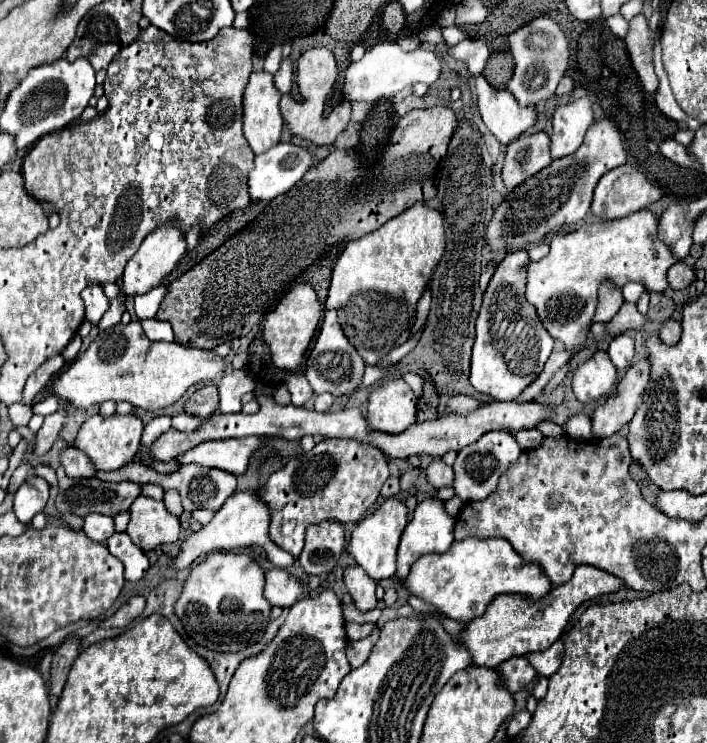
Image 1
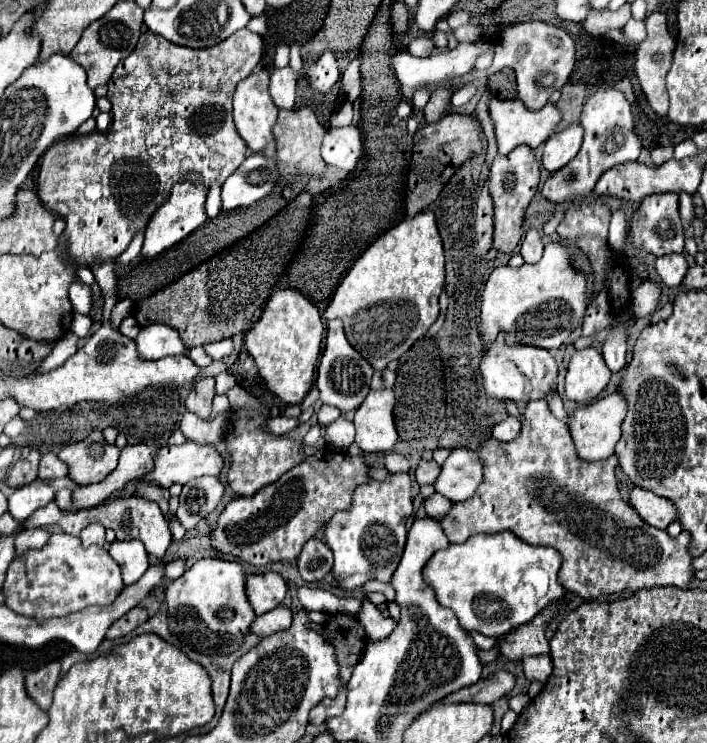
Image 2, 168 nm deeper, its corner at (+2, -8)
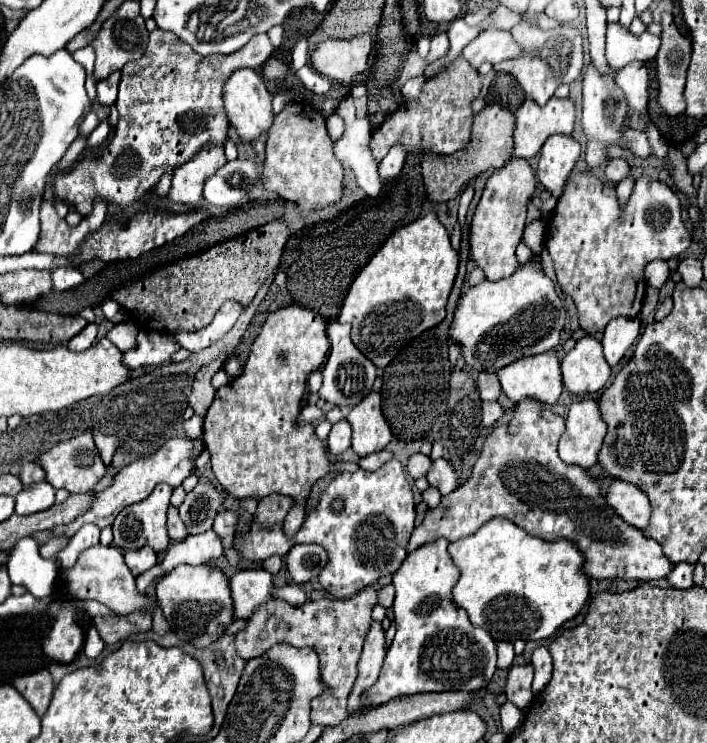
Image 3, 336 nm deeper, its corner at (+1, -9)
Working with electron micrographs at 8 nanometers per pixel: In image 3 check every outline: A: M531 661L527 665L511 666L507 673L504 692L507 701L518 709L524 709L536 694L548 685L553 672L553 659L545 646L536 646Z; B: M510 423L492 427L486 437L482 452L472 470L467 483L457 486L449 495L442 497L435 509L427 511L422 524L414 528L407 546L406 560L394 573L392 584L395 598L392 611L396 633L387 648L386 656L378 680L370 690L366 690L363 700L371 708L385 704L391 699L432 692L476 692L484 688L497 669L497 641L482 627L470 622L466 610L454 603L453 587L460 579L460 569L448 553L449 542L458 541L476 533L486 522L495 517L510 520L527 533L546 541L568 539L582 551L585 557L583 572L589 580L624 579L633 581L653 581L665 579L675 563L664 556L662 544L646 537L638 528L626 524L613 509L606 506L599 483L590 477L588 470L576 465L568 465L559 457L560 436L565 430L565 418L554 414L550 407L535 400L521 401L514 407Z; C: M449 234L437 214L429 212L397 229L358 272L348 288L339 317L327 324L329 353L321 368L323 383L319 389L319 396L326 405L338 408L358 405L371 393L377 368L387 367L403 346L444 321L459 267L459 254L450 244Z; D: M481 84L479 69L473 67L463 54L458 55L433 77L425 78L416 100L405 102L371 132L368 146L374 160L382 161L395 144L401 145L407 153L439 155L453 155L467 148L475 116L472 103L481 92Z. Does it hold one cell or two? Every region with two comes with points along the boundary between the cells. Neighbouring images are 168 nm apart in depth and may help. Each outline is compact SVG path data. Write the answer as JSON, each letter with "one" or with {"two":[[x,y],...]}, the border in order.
{"A":{"two":[[528,664],[532,667],[533,671],[530,689],[535,695]]},"B":{"two":[[448,542],[443,537],[438,538],[428,544],[422,544],[407,554]]},"C":{"two":[[336,320],[347,323],[350,326],[350,339],[353,344],[377,367]]},"D":"one"}

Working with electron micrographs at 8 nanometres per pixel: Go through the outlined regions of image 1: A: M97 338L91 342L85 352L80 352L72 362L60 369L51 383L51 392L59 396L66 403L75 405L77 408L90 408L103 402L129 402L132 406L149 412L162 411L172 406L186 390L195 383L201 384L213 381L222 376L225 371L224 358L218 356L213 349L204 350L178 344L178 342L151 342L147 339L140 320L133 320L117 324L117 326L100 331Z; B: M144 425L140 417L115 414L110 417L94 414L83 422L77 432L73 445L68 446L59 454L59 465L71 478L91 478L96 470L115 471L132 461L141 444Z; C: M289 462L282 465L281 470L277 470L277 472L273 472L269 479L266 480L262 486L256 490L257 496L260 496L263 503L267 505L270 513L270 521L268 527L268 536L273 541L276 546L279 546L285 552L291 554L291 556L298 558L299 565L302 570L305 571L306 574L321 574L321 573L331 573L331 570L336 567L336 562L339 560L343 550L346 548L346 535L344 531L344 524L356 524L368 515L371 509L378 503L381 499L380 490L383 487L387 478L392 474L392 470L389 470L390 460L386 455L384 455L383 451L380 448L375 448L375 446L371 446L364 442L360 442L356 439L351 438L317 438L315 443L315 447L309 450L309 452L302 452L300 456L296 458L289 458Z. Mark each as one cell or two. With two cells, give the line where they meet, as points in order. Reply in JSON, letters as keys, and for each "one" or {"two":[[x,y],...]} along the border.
{"A":"one","B":{"two":[[72,445],[78,447],[96,469]]},"C":{"two":[[343,525],[335,520],[323,520],[309,525],[306,528],[303,547],[298,557]]}}

